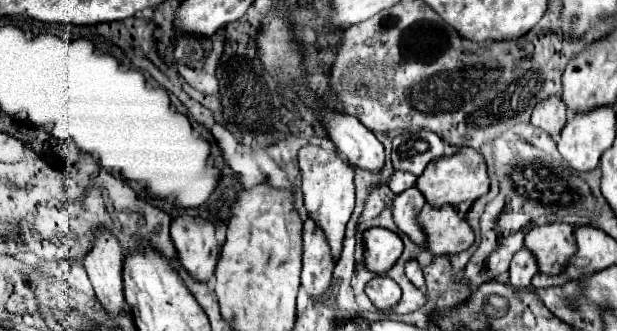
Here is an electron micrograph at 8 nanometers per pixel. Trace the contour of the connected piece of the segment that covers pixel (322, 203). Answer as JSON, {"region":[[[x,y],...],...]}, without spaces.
{"region":[[[306,144],[298,150],[298,164],[302,174],[302,194],[308,216],[326,232],[328,244],[332,248],[332,258],[338,260],[342,252],[344,228],[354,210],[354,168],[338,156],[338,152],[326,150],[318,144]]]}

